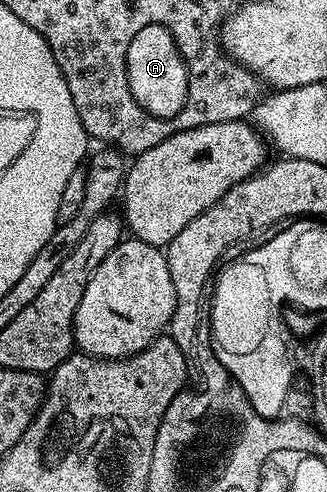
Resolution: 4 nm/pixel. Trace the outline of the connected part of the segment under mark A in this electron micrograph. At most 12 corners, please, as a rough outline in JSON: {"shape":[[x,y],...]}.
{"shape":[[151,24],[127,47],[135,101],[172,119],[188,101],[187,61]]}

